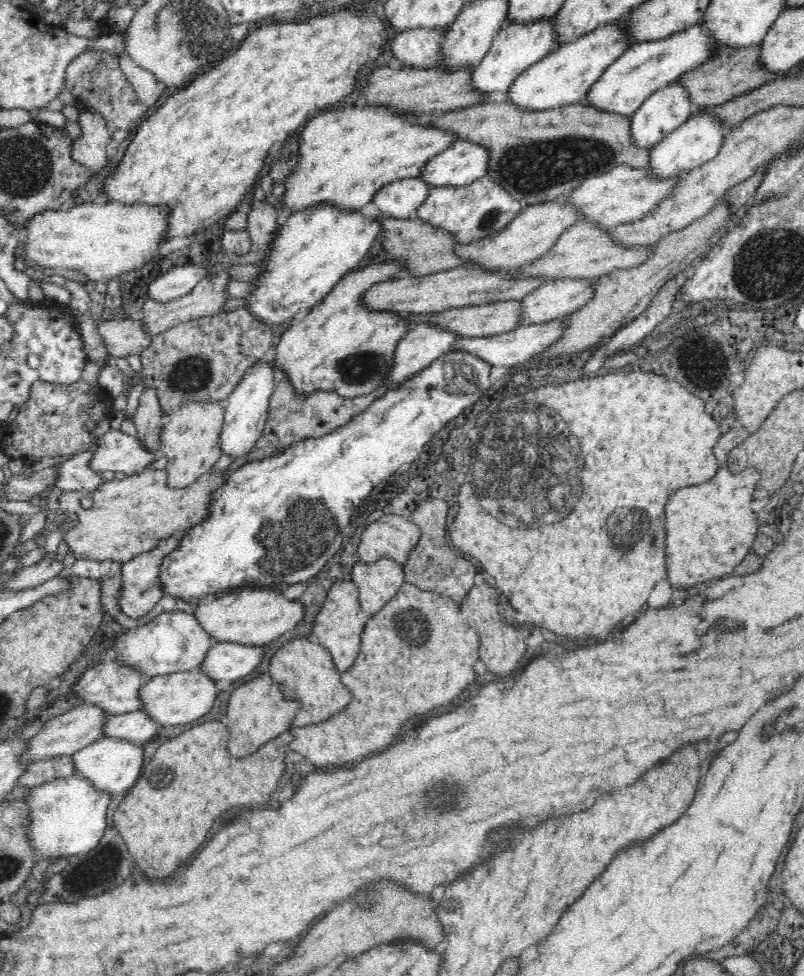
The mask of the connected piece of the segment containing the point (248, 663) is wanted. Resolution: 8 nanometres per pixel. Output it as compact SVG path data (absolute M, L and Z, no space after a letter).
M214 642L198 670L214 683L225 687L250 674L262 662L264 653L263 646Z

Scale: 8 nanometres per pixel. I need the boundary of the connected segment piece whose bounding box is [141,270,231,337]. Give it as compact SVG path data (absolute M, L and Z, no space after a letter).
M216 272L206 279L202 279L194 288L190 295L178 298L170 302L156 302L155 300L148 299L142 305L141 311L144 314L143 328L149 336L156 336L157 333L168 330L173 325L177 325L181 321L187 321L189 318L206 316L211 313L220 313L223 311L224 303L228 300L222 284L229 282L229 274L227 272Z

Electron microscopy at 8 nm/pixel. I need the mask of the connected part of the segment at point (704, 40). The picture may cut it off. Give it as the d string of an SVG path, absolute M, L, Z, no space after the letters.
M696 22L682 34L669 39L656 40L652 43L630 45L623 56L609 64L600 79L592 84L584 100L586 106L605 114L631 116L653 92L677 81L684 72L696 68L720 50L701 29L701 22Z

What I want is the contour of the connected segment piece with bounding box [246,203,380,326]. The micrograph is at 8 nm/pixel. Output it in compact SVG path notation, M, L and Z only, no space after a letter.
M328 203L292 213L277 228L270 246L272 252L264 258L264 272L246 298L249 314L265 325L291 325L320 304L353 268L361 266L379 232L380 227L371 217L359 214L358 210L337 210Z

